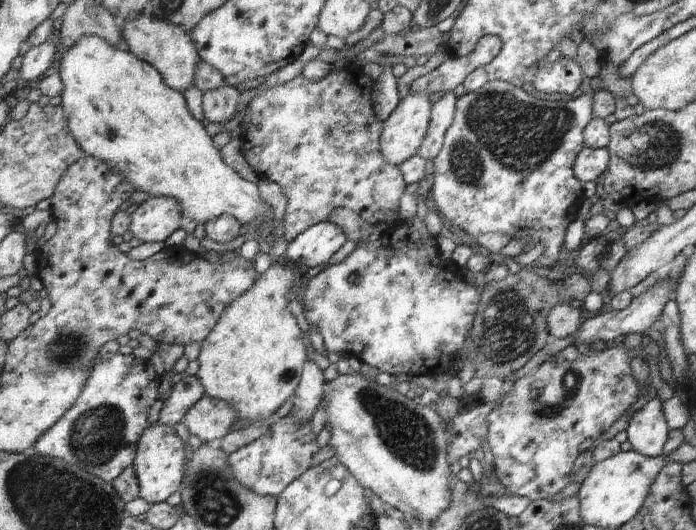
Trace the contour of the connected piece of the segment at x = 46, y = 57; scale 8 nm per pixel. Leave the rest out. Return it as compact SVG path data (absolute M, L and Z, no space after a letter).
M51 40L42 45L31 47L23 56L19 74L27 81L39 80L45 76L45 72L53 66L57 48L55 41Z

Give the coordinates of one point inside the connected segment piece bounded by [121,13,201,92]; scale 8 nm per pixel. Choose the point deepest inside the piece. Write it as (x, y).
(168, 46)

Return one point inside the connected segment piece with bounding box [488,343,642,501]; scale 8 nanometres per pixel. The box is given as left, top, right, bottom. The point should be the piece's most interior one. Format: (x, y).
(533, 434)

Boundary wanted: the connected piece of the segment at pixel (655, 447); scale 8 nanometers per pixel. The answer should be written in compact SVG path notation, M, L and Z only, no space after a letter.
M659 399L647 401L630 417L626 426L626 440L633 451L648 457L661 455L663 443L667 440L668 426Z

